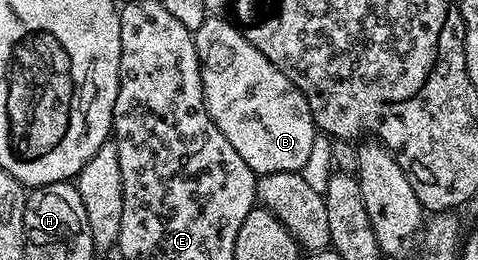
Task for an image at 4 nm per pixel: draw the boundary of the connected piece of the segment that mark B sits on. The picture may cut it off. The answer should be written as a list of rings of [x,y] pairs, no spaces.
[[[207,17],[199,28],[193,31],[195,48],[199,54],[199,68],[201,69],[201,81],[203,82],[203,96],[209,117],[225,133],[225,141],[237,149],[241,161],[249,165],[249,169],[255,171],[256,176],[273,173],[285,173],[286,171],[302,172],[303,166],[311,159],[315,151],[315,135],[317,128],[313,121],[313,113],[305,101],[305,97],[265,57],[256,47],[249,45],[245,37],[235,27],[235,24],[223,17]]]

